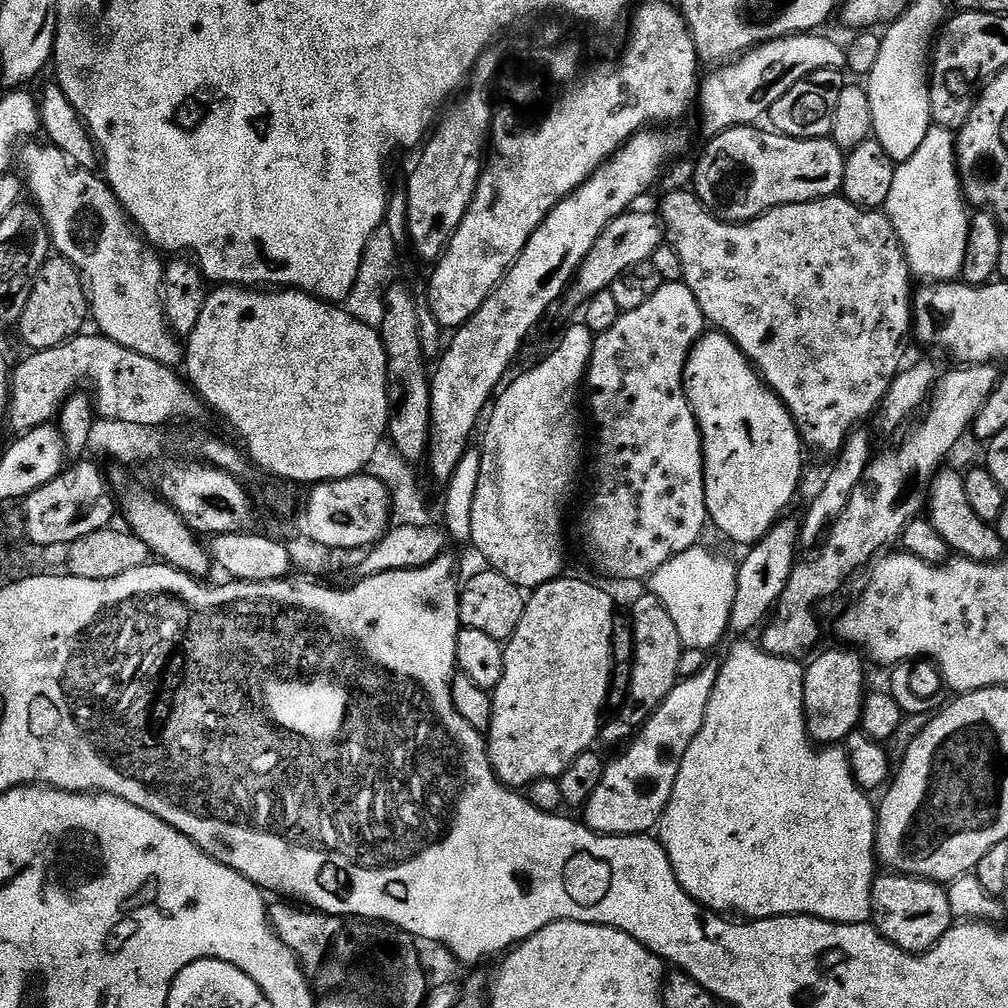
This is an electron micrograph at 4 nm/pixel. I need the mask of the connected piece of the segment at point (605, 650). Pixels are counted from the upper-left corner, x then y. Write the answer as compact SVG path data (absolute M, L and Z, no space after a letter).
M564 579L551 580L550 583L535 589L527 597L522 622L518 622L518 630L514 630L514 634L506 641L502 682L498 682L498 686L491 693L492 717L486 733L488 760L492 763L494 774L507 788L513 790L527 789L529 784L539 780L557 779L566 770L566 766L570 766L570 762L578 758L578 754L589 751L595 745L592 743L597 743L602 727L600 711L603 710L604 703L608 700L608 687L612 684L612 619L616 616L616 604L606 589L599 588L598 585L591 584L588 580Z

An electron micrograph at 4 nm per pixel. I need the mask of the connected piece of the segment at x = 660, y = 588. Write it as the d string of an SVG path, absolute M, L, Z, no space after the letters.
M697 546L677 556L671 556L650 578L651 595L666 606L666 614L678 626L678 638L685 648L711 650L724 632L729 631L728 622L734 594L736 593L737 565L724 556L711 552L705 546Z

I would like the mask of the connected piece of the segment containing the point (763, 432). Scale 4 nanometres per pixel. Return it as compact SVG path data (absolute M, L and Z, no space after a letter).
M719 330L705 331L692 348L684 367L684 393L700 427L704 447L704 489L706 510L711 527L717 528L728 540L751 546L760 541L792 504L800 479L804 476L806 445L796 428L796 419L788 407L760 379L746 354Z

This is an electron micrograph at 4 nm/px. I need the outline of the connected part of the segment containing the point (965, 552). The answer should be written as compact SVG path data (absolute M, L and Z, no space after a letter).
M951 466L941 468L932 479L932 486L928 490L926 518L957 557L976 560L980 564L995 564L1005 555L1005 540L998 538L995 527L982 522L982 518L978 518L978 514L970 510L964 477L959 471L956 473Z

